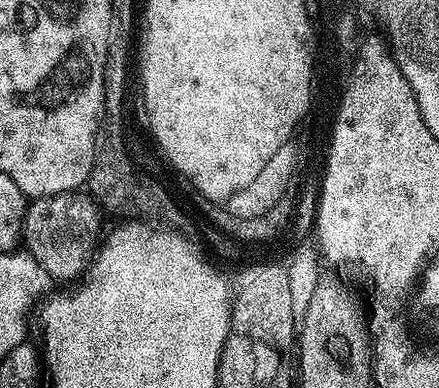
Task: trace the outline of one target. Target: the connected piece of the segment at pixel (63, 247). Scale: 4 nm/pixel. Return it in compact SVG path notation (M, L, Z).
M33 198L28 203L24 217L22 246L34 260L46 268L49 279L76 278L87 271L96 258L93 242L96 240L97 217L92 204L84 198L56 198L46 202L43 198Z

